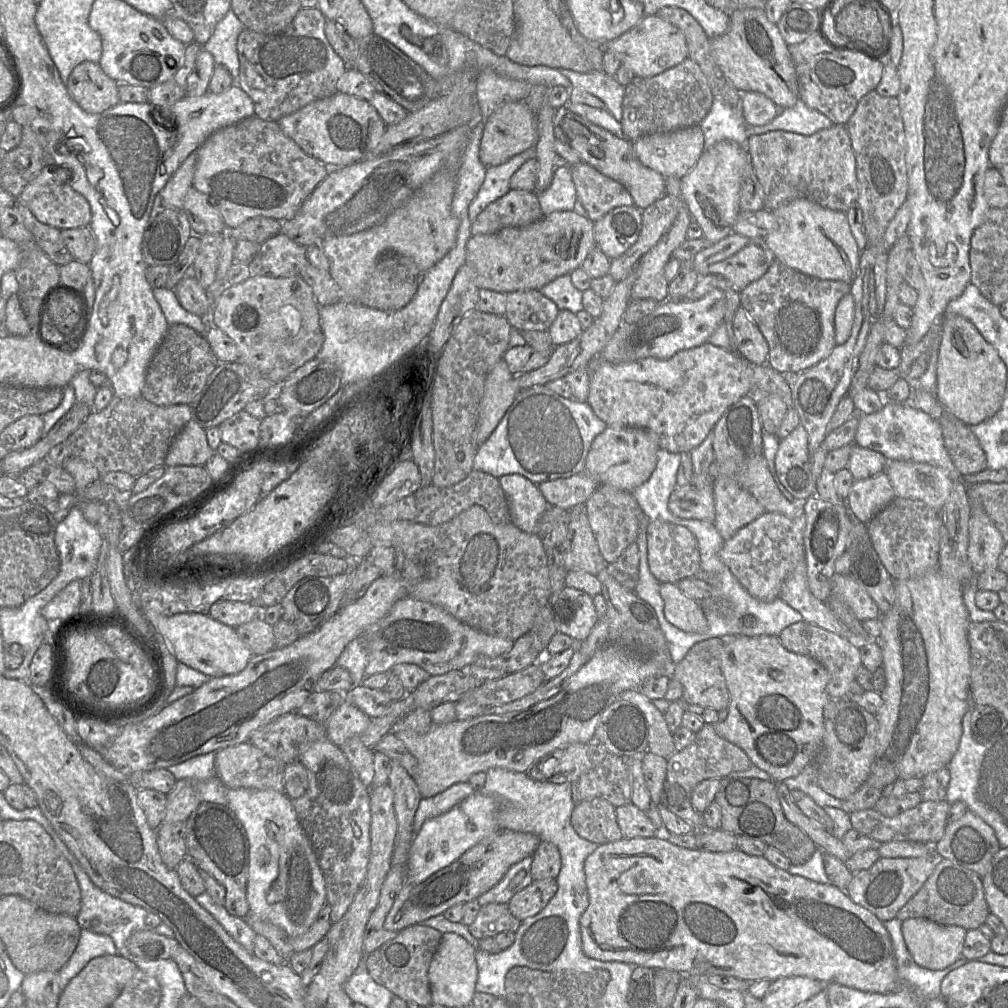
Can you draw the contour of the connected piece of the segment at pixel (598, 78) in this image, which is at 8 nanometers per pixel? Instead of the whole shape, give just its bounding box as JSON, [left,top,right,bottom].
[560,68,625,122]

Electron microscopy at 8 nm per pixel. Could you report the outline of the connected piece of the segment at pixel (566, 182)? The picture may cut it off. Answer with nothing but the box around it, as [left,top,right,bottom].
[537,164,577,215]

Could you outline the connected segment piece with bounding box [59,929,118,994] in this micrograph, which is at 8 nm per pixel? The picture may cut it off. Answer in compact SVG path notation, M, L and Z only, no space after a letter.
M82 929L75 951L66 964L59 970L60 994L69 981L74 978L91 959L104 955L117 954L115 943L110 936Z

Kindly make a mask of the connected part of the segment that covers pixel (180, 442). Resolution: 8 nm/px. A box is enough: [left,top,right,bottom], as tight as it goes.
[165,419,215,467]

